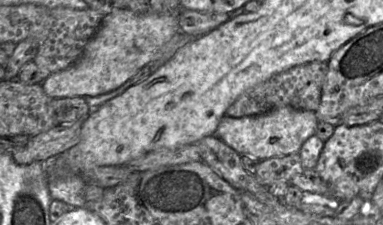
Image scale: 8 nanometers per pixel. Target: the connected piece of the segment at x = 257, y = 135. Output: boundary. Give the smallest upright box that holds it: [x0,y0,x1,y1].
[215,106,319,161]

